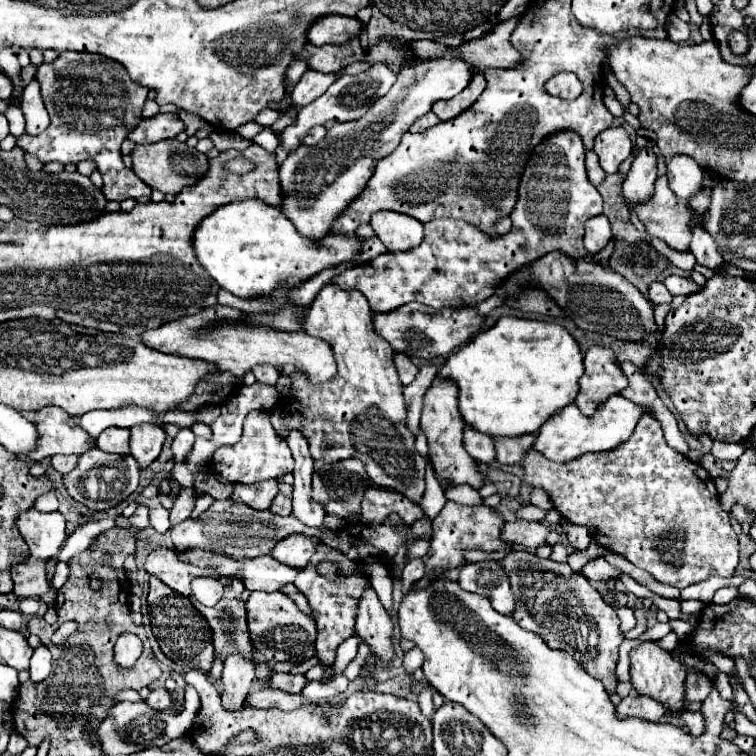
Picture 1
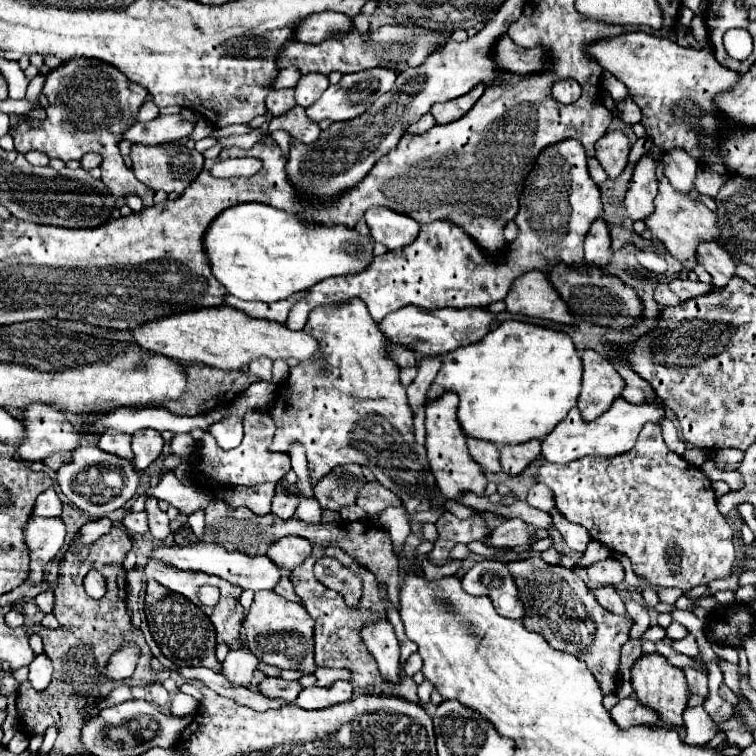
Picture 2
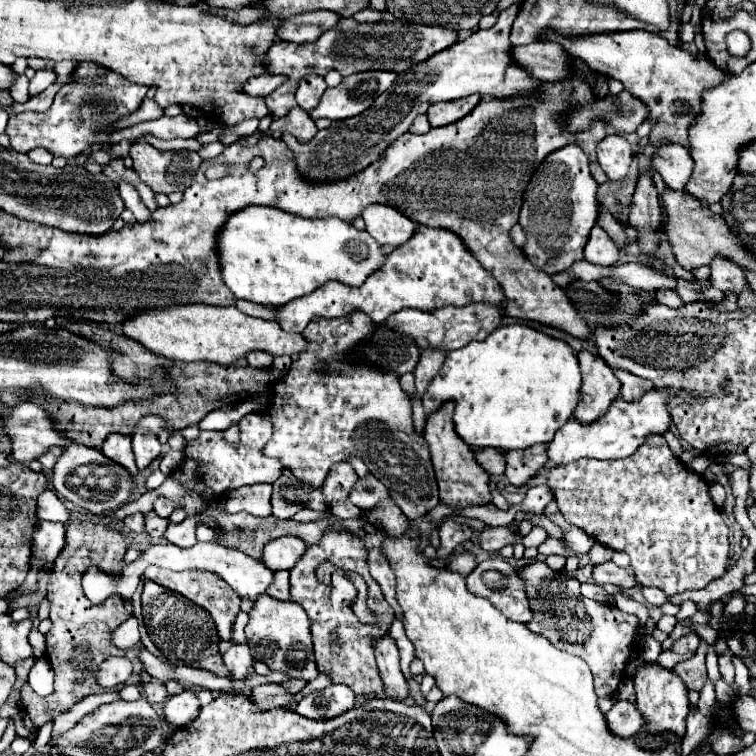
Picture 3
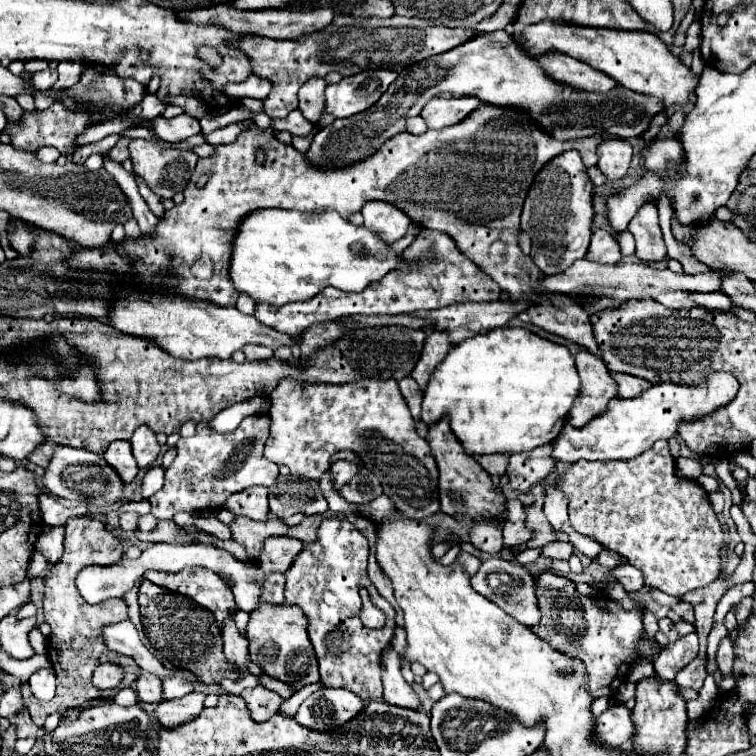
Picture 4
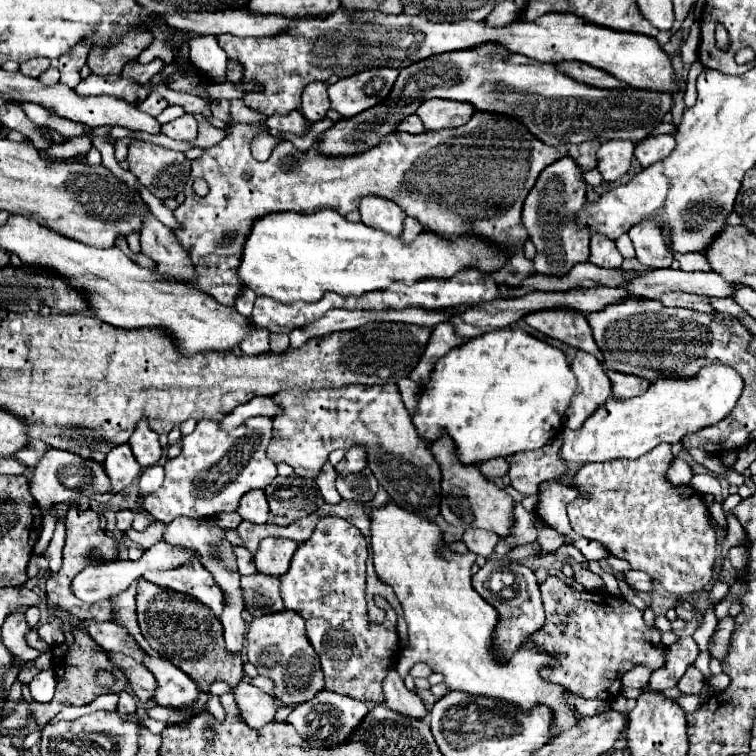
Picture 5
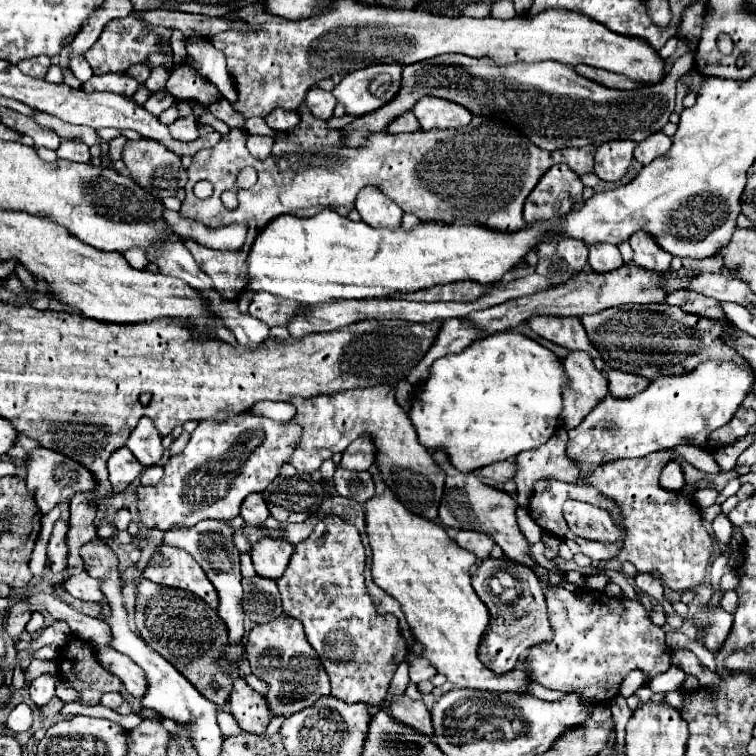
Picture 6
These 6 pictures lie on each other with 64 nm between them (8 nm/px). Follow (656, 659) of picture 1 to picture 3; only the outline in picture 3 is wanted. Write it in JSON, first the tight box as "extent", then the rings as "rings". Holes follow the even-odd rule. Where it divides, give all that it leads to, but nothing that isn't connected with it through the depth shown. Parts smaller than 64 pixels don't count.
{"extent":[634,662,690,738],"rings":[[[654,662],[638,670],[638,674],[634,676],[634,686],[636,686],[636,708],[640,710],[646,722],[648,734],[656,736],[656,734],[670,732],[678,738],[684,738],[686,716],[690,712],[690,702],[688,702],[684,682],[672,670],[666,670]]]}

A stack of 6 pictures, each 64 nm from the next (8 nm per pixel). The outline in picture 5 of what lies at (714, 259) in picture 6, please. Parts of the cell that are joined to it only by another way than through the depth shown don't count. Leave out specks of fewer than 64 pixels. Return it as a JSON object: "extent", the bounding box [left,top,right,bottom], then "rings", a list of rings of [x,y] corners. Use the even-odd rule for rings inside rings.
{"extent":[674,254,710,272],"rings":[[[674,254],[674,258],[680,262],[680,268],[686,272],[710,270],[710,264],[702,254]]]}

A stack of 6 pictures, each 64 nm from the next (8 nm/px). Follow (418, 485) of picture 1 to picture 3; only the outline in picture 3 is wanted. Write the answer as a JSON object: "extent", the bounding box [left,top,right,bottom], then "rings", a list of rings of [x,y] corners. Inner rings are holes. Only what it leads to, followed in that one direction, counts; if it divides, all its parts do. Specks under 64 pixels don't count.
{"extent":[264,312,440,520],"rings":[[[352,312],[344,318],[318,318],[310,322],[310,326],[302,332],[304,338],[308,338],[308,350],[300,354],[300,360],[292,362],[288,374],[272,386],[272,438],[264,446],[264,454],[278,458],[298,480],[304,480],[316,488],[322,486],[332,464],[348,460],[348,456],[358,456],[364,460],[368,470],[380,478],[384,486],[388,486],[392,500],[398,504],[404,516],[408,520],[416,520],[436,508],[440,498],[426,440],[420,438],[412,426],[412,402],[400,388],[396,374],[380,372],[362,364],[350,366],[350,362],[346,362],[352,346],[370,338],[372,332],[372,320],[360,312]],[[318,360],[326,360],[322,364],[326,364],[330,370],[324,374],[316,372],[314,366]]]}

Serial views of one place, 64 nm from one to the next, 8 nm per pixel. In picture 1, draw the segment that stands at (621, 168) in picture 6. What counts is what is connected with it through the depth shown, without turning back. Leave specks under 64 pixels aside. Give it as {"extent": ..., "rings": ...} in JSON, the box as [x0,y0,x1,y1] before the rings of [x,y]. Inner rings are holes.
{"extent":[594,128,632,174],"rings":[[[608,128],[596,136],[594,152],[606,174],[616,174],[618,166],[630,156],[632,142],[624,128]]]}

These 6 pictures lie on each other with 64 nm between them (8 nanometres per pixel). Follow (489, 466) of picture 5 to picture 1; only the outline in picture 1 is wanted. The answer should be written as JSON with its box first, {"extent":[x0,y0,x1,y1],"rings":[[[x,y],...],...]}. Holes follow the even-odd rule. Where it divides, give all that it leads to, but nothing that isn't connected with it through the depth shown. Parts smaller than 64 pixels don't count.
{"extent":[464,426,496,466],"rings":[[[466,426],[464,428],[464,446],[466,446],[466,452],[474,460],[478,460],[482,464],[488,464],[488,466],[494,464],[494,460],[496,460],[494,440],[488,438],[486,434],[480,434],[480,432],[476,432],[476,430]]]}

